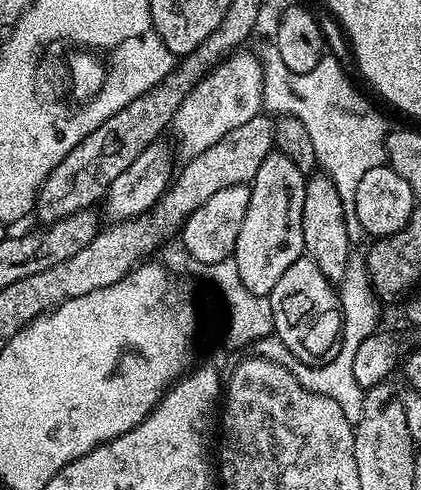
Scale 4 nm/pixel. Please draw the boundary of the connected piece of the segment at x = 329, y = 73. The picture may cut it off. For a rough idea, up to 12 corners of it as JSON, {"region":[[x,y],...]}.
{"region":[[258,50],[263,109],[306,124],[319,169],[366,235],[358,184],[385,165],[389,123],[338,59],[299,74]]}

